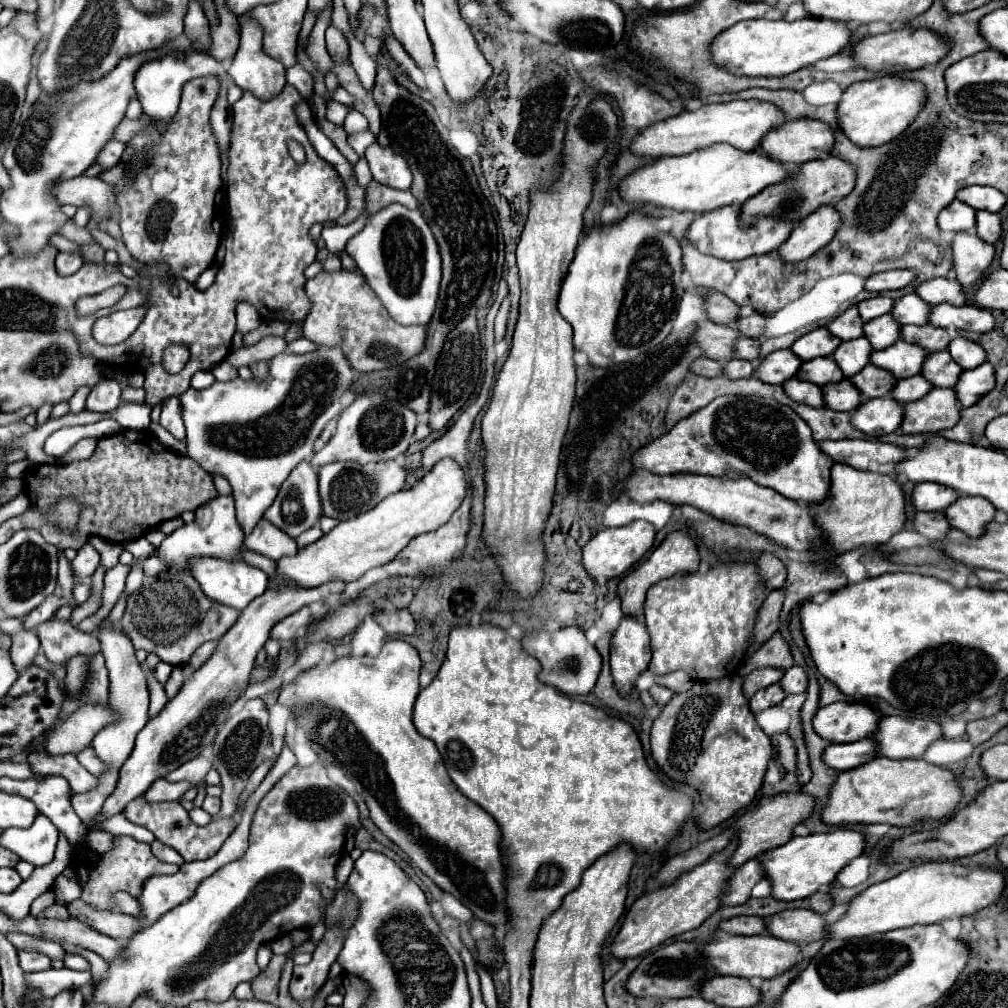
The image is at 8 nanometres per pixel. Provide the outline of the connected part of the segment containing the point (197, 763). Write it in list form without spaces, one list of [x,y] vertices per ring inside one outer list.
[[[198,756],[198,758],[194,758],[194,760],[184,762],[180,768],[168,772],[168,776],[164,776],[164,780],[168,780],[168,782],[190,780],[190,782],[194,782],[194,784],[200,784],[200,782],[204,780],[204,776],[206,776],[206,772],[208,772],[210,768],[212,768],[210,760]]]

